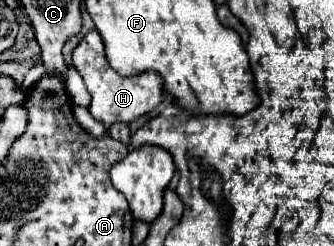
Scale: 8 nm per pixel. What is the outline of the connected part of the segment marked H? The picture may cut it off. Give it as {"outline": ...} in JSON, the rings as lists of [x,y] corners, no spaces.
{"outline":[[[90,31],[80,41],[80,45],[74,49],[72,65],[80,73],[80,77],[86,83],[88,93],[92,95],[92,103],[90,103],[88,111],[106,129],[110,129],[114,123],[132,123],[132,121],[140,119],[142,115],[154,111],[162,101],[162,95],[164,95],[162,77],[158,73],[154,73],[154,71],[140,73],[136,77],[122,77],[116,71],[112,71],[106,57],[104,57],[102,39],[100,39],[100,35],[96,31]]]}

